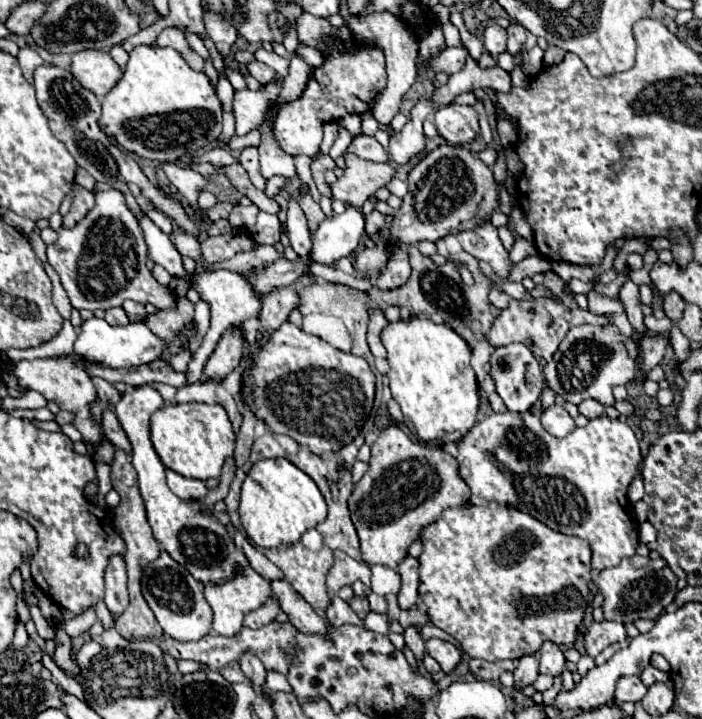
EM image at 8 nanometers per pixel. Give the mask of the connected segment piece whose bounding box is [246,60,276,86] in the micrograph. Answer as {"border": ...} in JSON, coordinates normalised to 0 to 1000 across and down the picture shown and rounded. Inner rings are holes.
{"border":[[[368,83],[350,89],[350,95],[353,95],[353,100],[356,100],[356,103],[370,114],[370,117],[376,117],[376,120],[393,111],[393,100],[390,100],[385,92],[379,92],[379,89],[368,86]]]}

